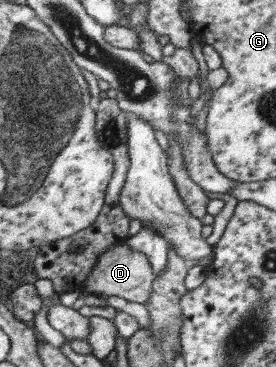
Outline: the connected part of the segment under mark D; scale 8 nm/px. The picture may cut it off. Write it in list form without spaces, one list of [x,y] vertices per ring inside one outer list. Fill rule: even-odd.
[[[126,241],[114,243],[94,264],[83,282],[83,291],[105,296],[119,296],[128,302],[137,302],[144,305],[151,291],[154,280],[153,270],[146,256],[134,252],[126,246]]]

